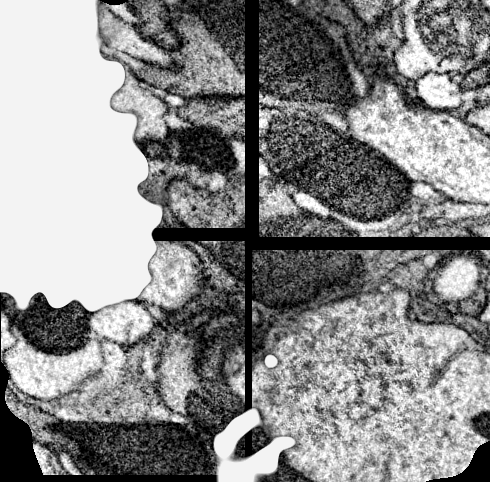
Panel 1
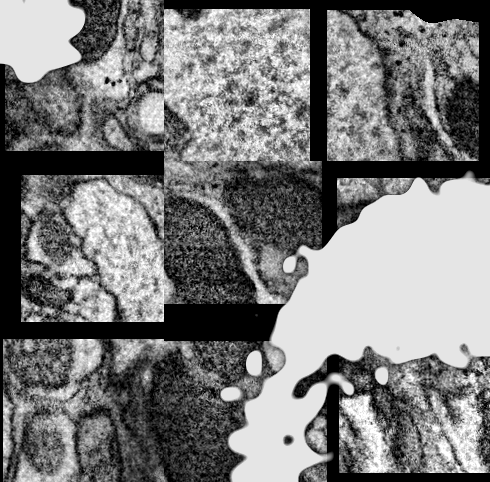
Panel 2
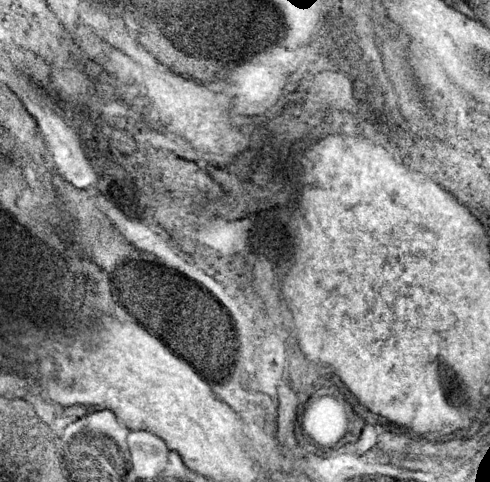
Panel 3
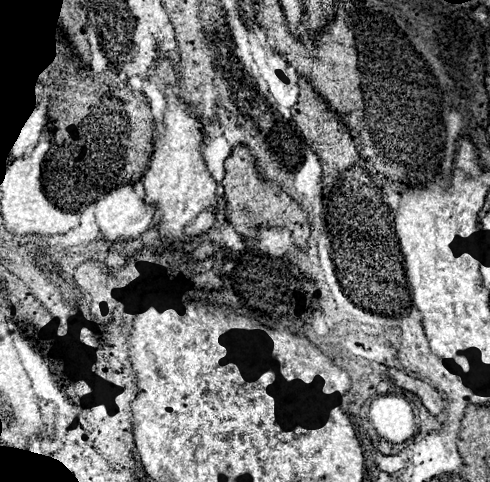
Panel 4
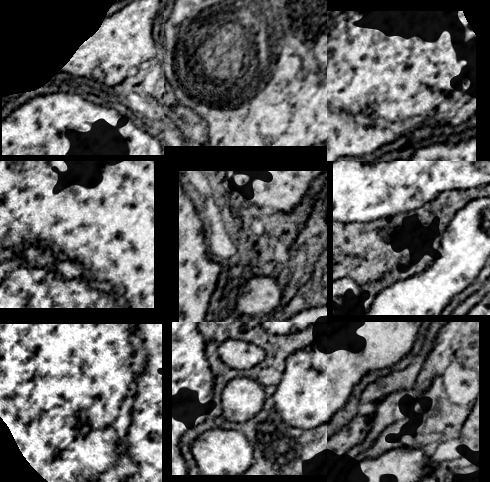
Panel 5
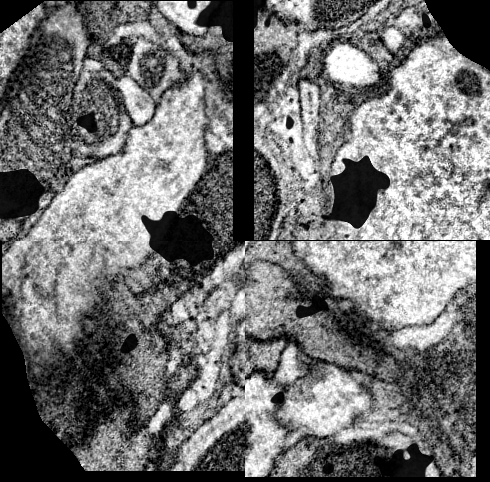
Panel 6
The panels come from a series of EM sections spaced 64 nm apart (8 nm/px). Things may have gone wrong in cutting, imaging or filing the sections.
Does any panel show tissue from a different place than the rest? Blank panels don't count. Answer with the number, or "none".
5

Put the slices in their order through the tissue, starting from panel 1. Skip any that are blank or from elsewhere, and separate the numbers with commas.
1, 2, 4, 3, 6

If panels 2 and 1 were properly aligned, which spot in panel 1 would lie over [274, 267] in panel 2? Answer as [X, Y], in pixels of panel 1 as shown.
[270, 202]

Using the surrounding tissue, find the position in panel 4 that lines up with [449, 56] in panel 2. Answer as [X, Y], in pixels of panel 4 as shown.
[73, 435]

